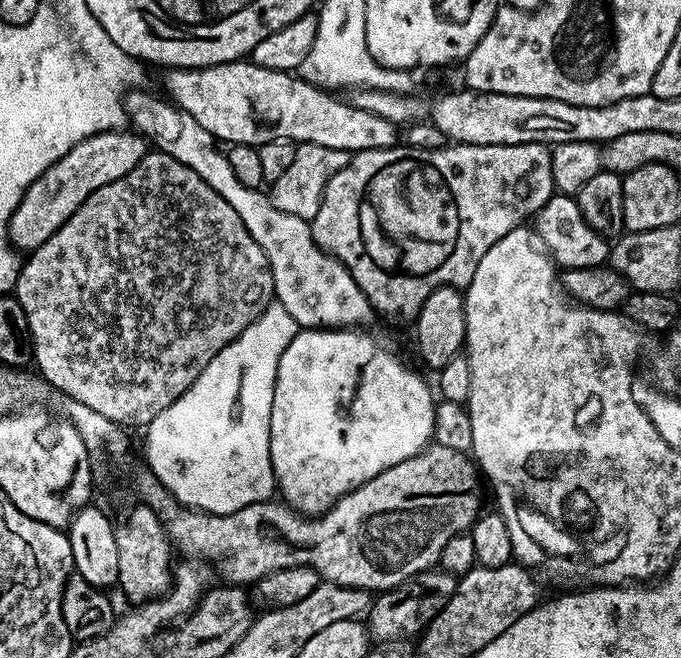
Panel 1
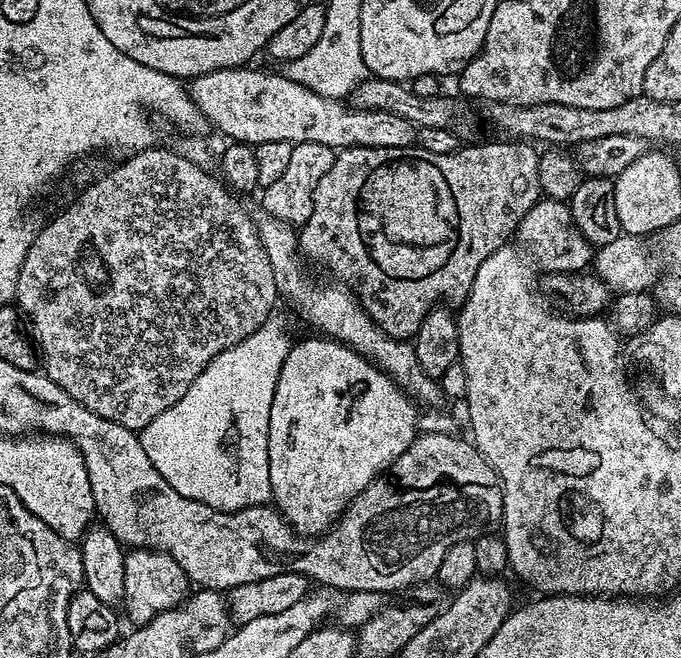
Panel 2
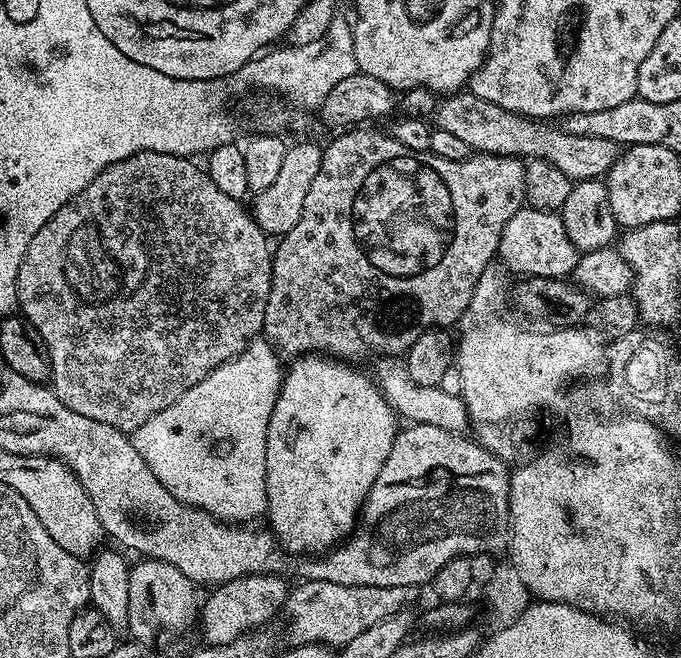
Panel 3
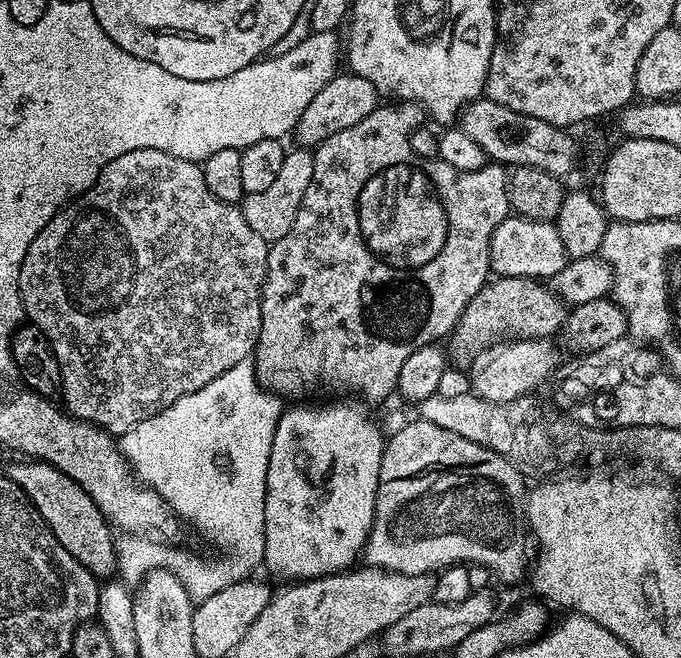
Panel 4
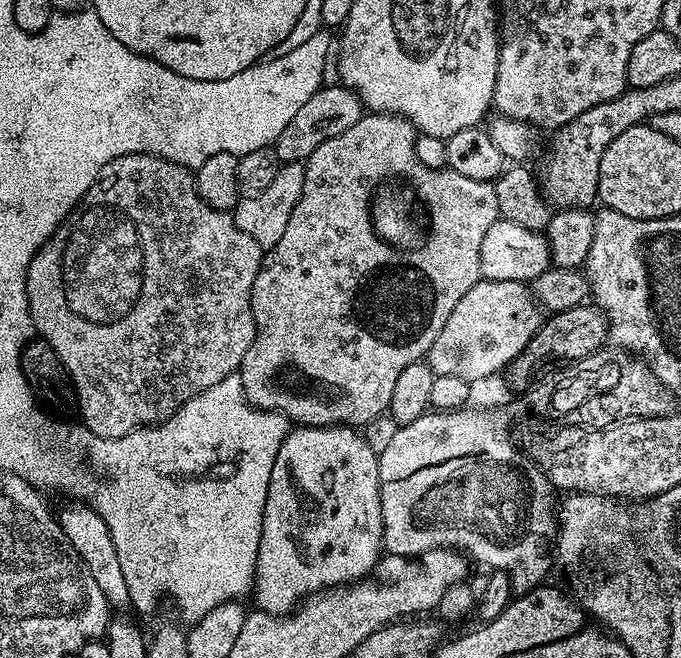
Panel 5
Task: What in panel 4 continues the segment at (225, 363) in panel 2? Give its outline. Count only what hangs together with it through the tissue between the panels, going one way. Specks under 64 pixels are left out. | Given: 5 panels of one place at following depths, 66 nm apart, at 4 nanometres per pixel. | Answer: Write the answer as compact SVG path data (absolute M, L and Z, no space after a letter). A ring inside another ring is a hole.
M251 359L238 362L238 366L230 366L230 370L226 370L226 374L218 374L218 378L214 378L214 382L206 382L206 386L202 386L202 390L194 390L188 392L182 398L178 398L170 406L166 406L166 410L162 410L158 414L154 414L150 418L146 418L142 422L138 422L138 426L134 426L123 436L119 437L121 454L128 459L128 464L132 471L135 472L137 480L141 484L147 484L153 488L162 499L172 507L172 511L180 517L181 521L193 524L218 551L222 556L216 556L213 560L203 560L200 556L191 556L188 552L176 548L180 546L169 546L151 540L145 540L143 536L121 535L118 540L118 576L125 584L135 586L140 584L146 574L150 574L156 568L165 568L167 572L173 572L176 577L186 586L186 590L190 594L193 602L199 602L210 598L210 594L218 594L218 590L222 590L226 586L230 586L239 580L247 580L253 575L252 572L257 567L261 567L264 558L264 523L266 522L266 470L270 466L270 450L274 446L274 430L280 421L280 415L286 411L286 404L281 397L267 392L266 389L260 387L258 378L256 377L256 366Z

